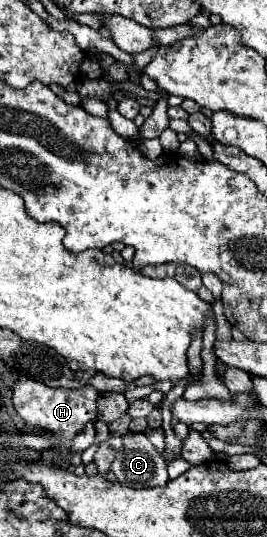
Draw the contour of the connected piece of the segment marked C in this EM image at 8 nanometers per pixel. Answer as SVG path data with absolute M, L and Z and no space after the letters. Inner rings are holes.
M143 433L123 435L123 449L117 453L111 471L121 485L131 489L165 487L169 481L167 461Z

